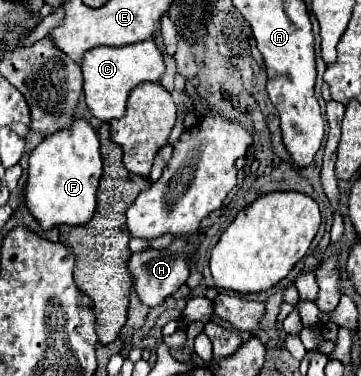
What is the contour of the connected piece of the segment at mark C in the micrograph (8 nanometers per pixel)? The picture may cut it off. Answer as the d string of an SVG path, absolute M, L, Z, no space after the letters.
M143 40L121 48L97 46L83 56L81 70L83 70L83 92L91 114L103 122L109 122L113 118L123 118L127 98L135 86L143 82L161 82L165 74L165 58L157 48L155 40Z

